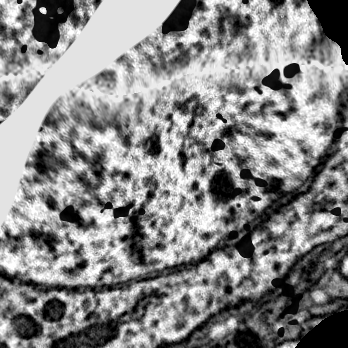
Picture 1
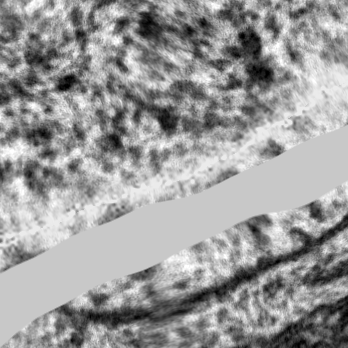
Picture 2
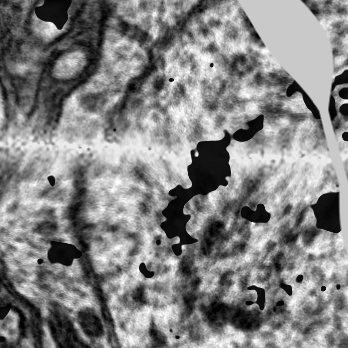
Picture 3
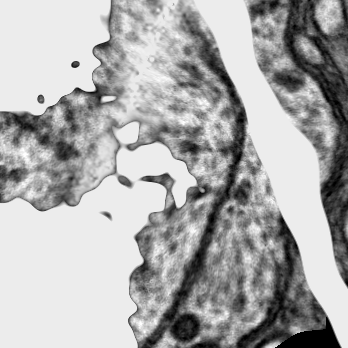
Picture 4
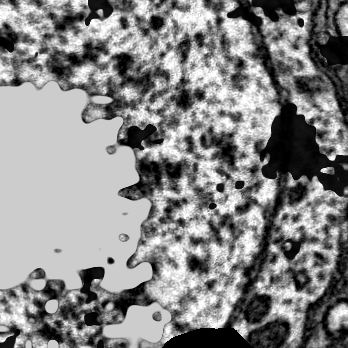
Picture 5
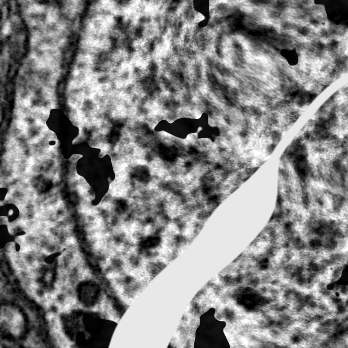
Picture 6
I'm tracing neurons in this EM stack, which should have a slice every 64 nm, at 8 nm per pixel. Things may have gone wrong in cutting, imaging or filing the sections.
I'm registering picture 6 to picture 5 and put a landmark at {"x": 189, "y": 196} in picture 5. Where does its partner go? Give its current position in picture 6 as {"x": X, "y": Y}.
{"x": 154, "y": 179}

